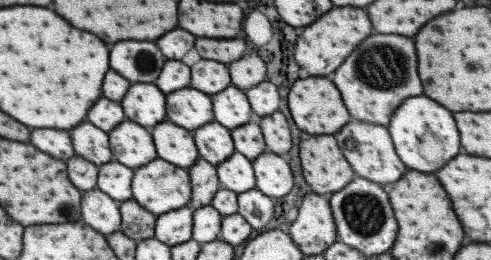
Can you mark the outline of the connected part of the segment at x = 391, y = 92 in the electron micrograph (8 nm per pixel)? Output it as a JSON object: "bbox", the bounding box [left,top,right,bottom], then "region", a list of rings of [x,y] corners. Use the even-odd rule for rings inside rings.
{"bbox":[333,35,421,127],"region":[[[369,35],[357,45],[349,57],[333,71],[333,85],[341,93],[341,101],[349,115],[357,121],[369,121],[387,127],[393,109],[407,97],[421,95],[421,81],[415,71],[413,41],[397,35]]]}

